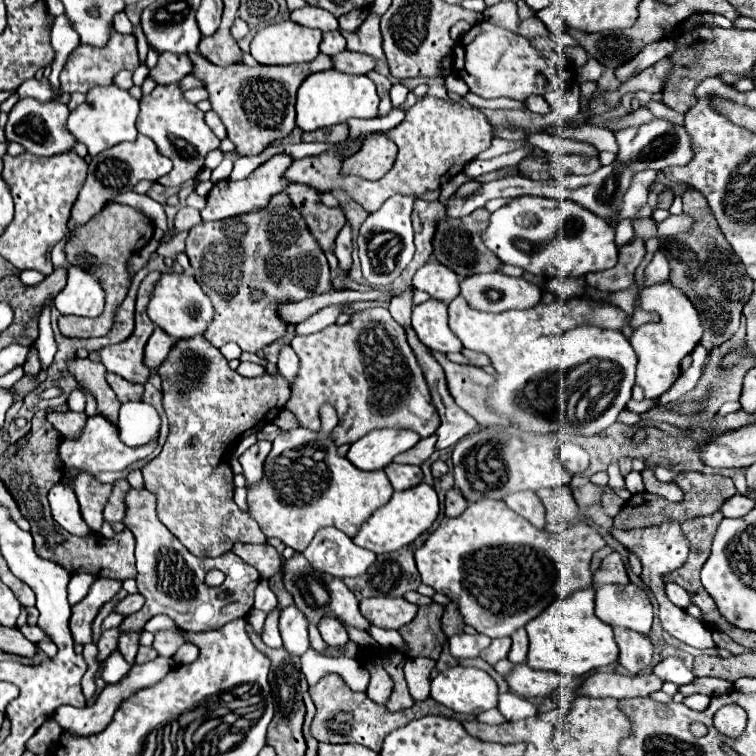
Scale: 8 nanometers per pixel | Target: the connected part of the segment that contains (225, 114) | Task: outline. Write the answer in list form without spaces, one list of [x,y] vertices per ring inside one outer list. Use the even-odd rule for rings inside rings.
[[[197,54],[191,56],[191,60],[195,64],[193,76],[205,82],[205,88],[209,90],[209,102],[225,124],[229,140],[233,140],[233,144],[237,146],[237,154],[241,156],[257,156],[265,148],[269,148],[271,142],[289,136],[295,126],[297,88],[309,74],[333,68],[333,60],[325,54],[319,54],[313,64],[293,64],[287,68],[267,68],[261,64],[257,68],[251,68],[247,64],[219,68]]]

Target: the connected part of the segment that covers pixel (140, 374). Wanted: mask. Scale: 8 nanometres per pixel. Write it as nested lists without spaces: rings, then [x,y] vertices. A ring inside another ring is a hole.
[[[159,272],[147,274],[147,278],[139,286],[137,294],[137,308],[135,308],[135,332],[121,344],[107,346],[99,352],[103,366],[109,372],[123,376],[129,382],[145,384],[149,378],[149,368],[143,368],[143,348],[155,328],[147,316],[147,304],[151,300],[153,288],[159,282]]]

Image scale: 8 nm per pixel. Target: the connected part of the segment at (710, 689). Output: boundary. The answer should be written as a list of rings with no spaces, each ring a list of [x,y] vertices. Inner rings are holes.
[[[695,678],[691,684],[679,688],[679,692],[683,696],[691,696],[691,694],[715,696],[715,694],[725,694],[729,690],[733,690],[733,684],[729,684],[725,680],[717,680],[717,678]]]

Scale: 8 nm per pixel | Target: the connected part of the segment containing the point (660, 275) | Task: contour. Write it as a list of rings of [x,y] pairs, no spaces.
[[[655,252],[651,264],[645,268],[645,286],[663,282],[669,278],[669,264],[661,252]]]

